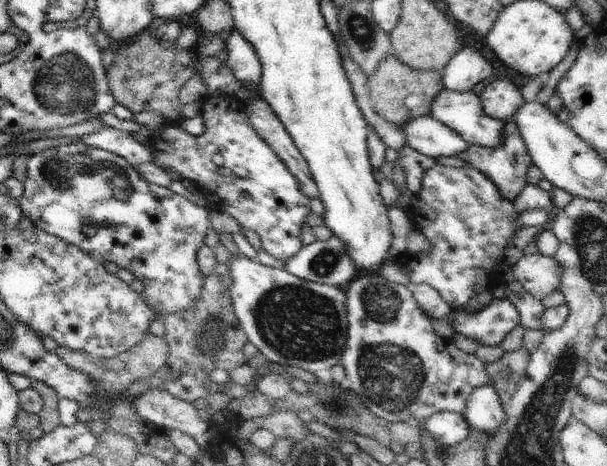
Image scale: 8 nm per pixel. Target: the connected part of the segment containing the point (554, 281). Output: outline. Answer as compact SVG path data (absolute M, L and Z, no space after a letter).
M536 254L523 255L511 266L516 281L529 295L542 300L561 285L561 265L553 256Z

